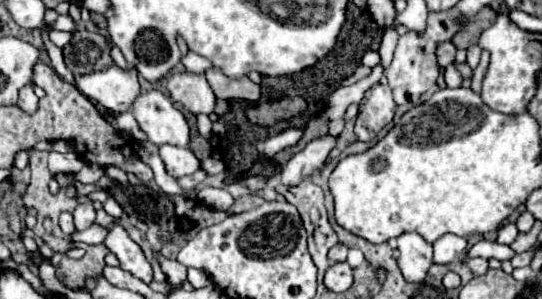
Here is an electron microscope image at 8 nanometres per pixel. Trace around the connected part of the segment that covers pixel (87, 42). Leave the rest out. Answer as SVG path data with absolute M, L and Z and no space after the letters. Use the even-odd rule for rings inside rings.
M89 30L73 32L71 42L63 48L63 56L65 56L67 68L75 76L97 72L113 64L109 56L107 38Z

